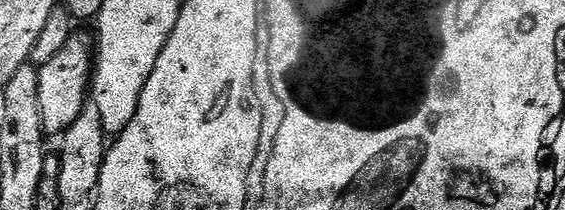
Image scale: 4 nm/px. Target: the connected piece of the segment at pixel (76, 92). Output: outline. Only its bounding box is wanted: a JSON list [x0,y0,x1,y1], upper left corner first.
[39,29,95,135]

